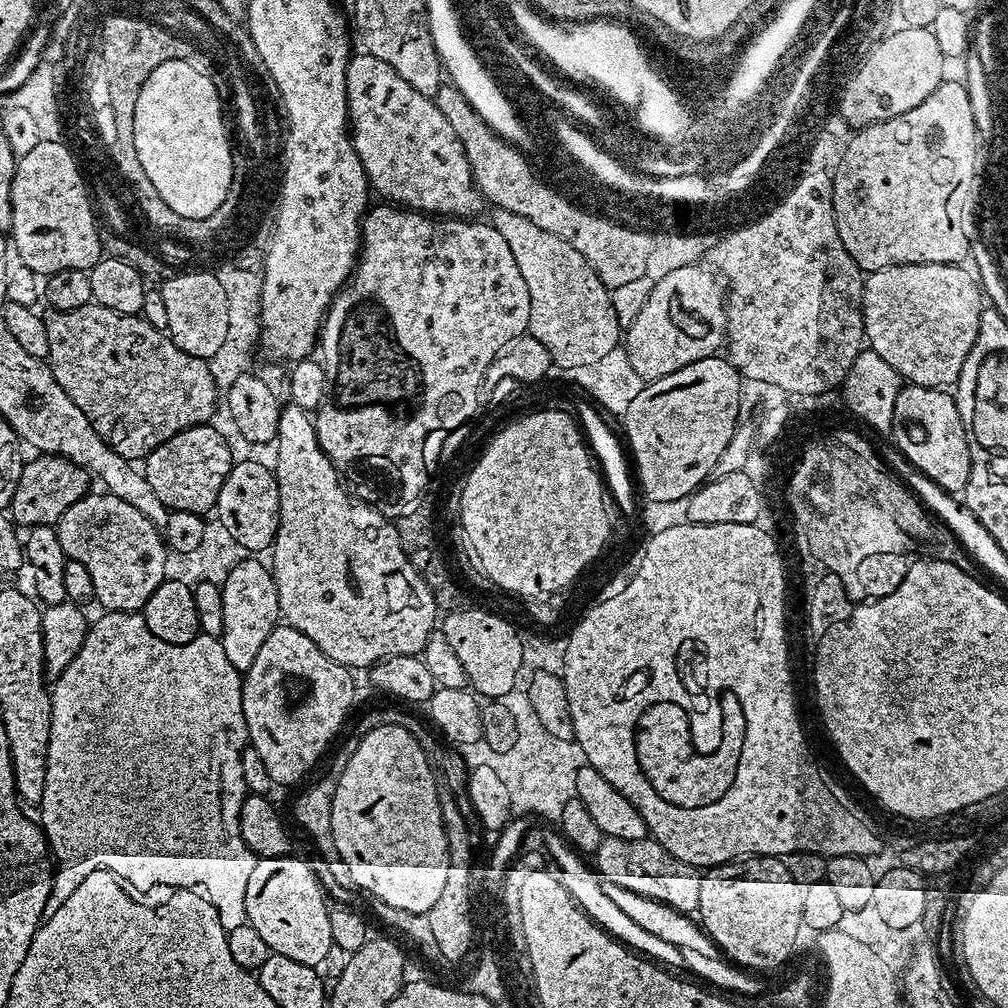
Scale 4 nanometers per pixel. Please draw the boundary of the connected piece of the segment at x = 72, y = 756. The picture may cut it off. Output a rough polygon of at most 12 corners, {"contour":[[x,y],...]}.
{"contour":[[105,611],[42,824],[248,923],[242,673]]}

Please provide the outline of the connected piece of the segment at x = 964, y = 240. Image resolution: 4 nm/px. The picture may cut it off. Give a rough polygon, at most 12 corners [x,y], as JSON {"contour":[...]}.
{"contour":[[966,84],[868,124],[832,176],[865,273],[960,264],[980,144]]}

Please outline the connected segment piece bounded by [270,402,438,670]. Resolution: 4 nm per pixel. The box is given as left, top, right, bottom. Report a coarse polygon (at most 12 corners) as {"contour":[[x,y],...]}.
{"contour":[[285,403],[281,617],[349,670],[420,656],[438,609],[395,523]]}

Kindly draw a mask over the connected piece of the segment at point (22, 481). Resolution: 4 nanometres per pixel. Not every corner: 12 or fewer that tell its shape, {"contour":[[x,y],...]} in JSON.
{"contour":[[64,456],[28,460],[10,516],[55,525],[89,495],[90,474]]}

